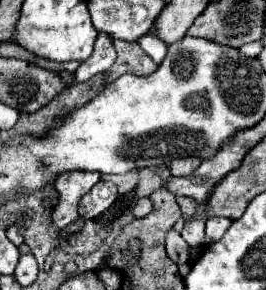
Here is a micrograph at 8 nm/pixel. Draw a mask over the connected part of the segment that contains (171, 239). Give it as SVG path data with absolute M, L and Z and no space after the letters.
M169 229L167 237L165 237L165 245L167 245L167 255L169 255L169 259L173 259L177 265L189 263L191 247L185 243L185 239L183 239L175 229Z

